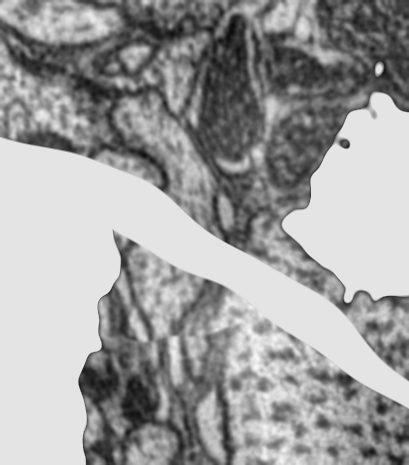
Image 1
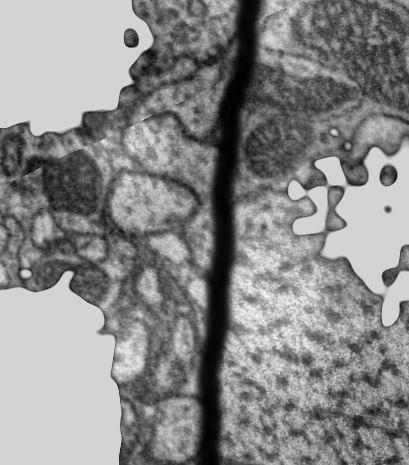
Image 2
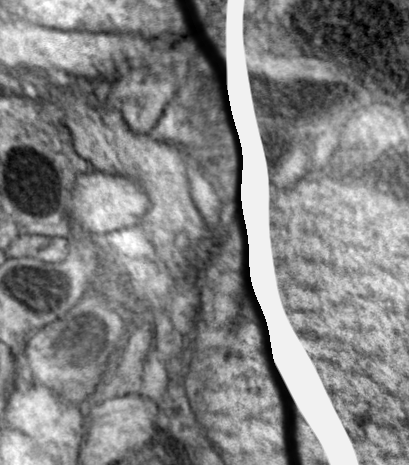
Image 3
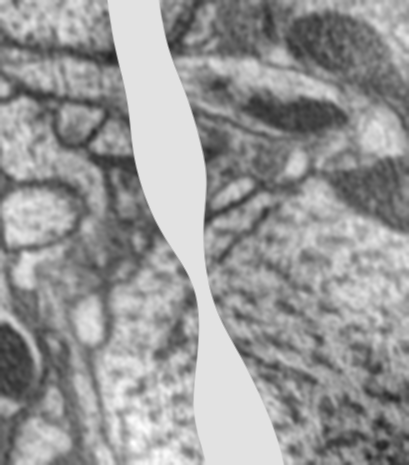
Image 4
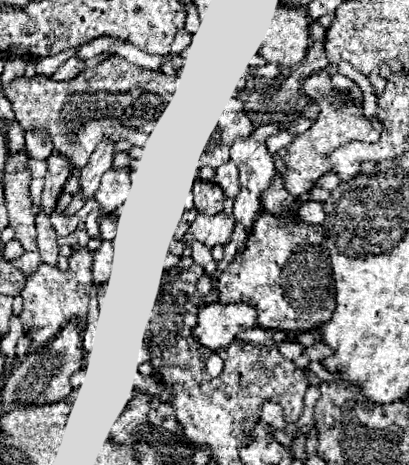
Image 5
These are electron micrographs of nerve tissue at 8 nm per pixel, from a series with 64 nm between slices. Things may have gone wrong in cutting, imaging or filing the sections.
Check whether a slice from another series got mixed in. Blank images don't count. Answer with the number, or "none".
5

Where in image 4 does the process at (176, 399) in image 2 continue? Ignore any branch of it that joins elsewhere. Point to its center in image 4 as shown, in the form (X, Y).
(38, 443)

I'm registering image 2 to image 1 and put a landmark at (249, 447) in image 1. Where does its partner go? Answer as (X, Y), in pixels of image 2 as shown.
(226, 420)

